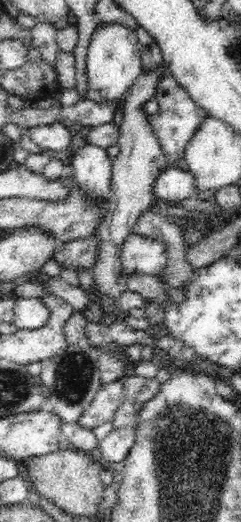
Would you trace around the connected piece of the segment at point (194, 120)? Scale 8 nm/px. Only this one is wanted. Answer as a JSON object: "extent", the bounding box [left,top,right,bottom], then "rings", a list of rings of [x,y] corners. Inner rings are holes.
{"extent":[149,74,208,161],"rings":[[[169,74],[165,75],[158,83],[154,97],[157,99],[158,109],[149,116],[149,122],[161,142],[162,152],[166,153],[167,158],[172,159],[172,161],[183,161],[184,146],[191,138],[192,131],[200,125],[208,113],[199,107],[197,102],[191,99],[189,92]]]}

